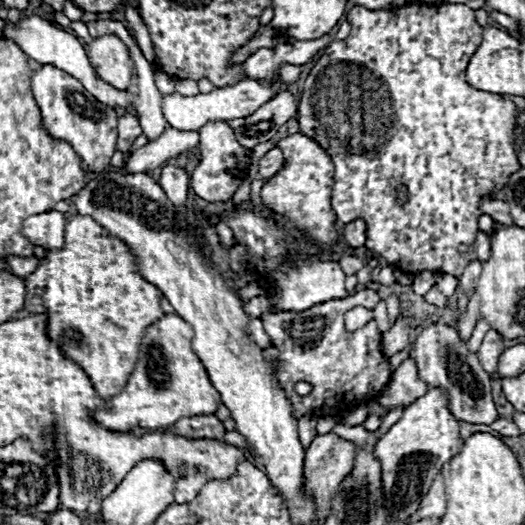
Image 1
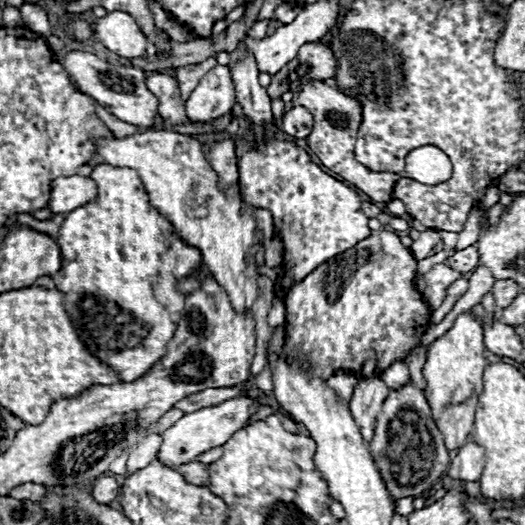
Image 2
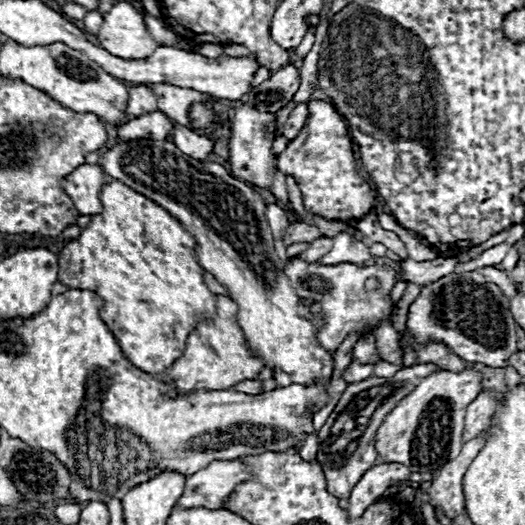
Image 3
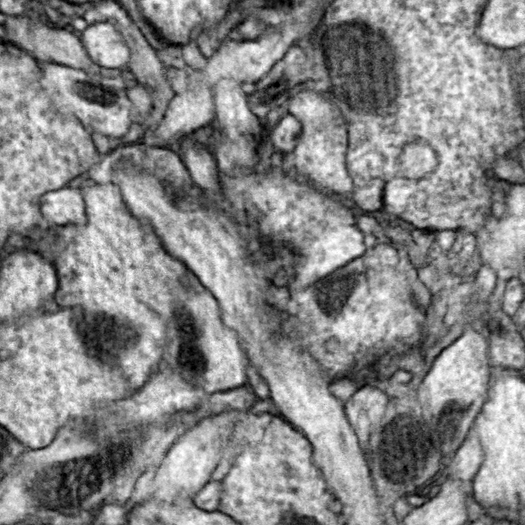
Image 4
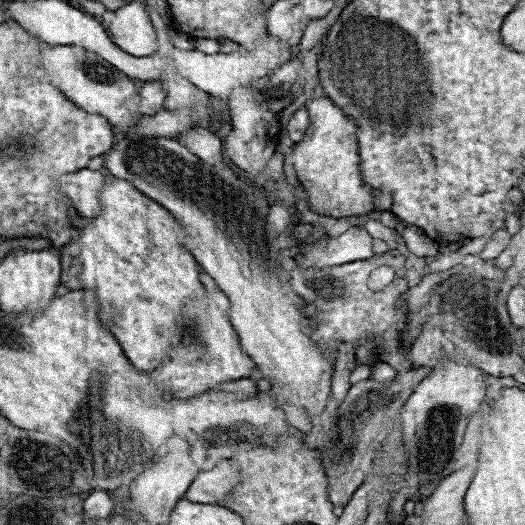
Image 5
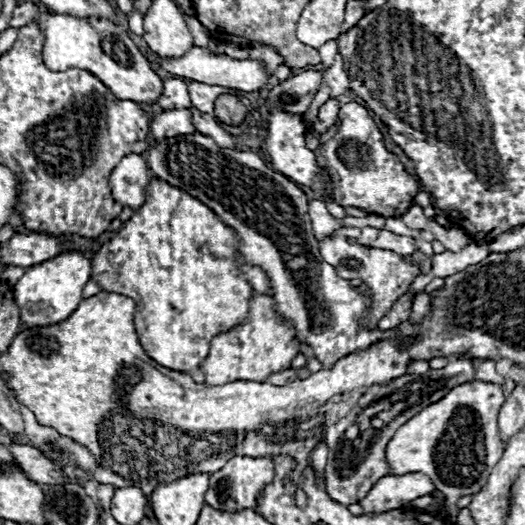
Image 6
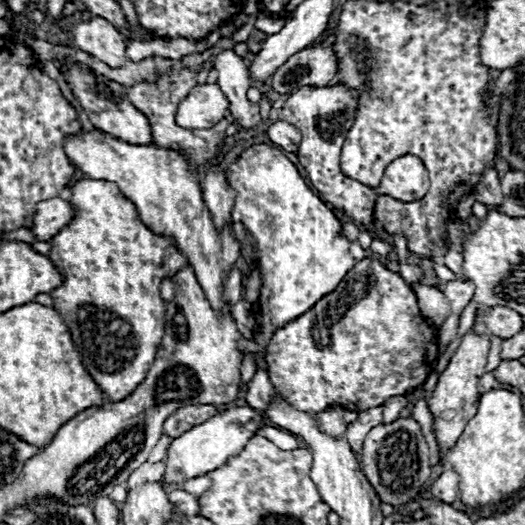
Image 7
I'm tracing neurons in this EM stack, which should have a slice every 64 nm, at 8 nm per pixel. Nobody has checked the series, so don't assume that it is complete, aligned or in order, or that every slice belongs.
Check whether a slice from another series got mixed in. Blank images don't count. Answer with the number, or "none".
none

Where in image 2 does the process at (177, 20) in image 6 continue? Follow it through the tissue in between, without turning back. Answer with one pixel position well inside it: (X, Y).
(117, 31)

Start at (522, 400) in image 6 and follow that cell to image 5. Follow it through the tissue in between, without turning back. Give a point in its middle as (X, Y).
(469, 454)

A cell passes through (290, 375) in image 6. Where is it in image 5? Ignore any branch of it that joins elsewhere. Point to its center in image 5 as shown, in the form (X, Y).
(246, 388)

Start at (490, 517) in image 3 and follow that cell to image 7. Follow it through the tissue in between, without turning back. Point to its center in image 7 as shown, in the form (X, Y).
(495, 454)

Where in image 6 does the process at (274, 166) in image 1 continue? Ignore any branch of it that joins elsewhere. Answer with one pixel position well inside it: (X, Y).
(329, 114)

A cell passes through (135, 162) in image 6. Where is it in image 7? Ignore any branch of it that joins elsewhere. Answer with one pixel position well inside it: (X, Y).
(52, 215)

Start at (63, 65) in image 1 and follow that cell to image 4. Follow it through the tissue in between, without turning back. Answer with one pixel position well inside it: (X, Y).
(59, 46)

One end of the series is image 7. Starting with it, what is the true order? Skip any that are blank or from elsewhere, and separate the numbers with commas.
7, 2, 4, 1, 5, 3, 6

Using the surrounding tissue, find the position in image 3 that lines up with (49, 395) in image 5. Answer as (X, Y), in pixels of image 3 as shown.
(45, 401)

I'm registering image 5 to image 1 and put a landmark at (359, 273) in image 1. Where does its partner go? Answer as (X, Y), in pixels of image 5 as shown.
(385, 235)

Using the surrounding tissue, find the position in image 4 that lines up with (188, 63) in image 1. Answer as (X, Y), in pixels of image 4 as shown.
(186, 29)

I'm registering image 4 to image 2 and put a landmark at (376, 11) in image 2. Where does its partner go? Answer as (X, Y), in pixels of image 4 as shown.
(362, 4)

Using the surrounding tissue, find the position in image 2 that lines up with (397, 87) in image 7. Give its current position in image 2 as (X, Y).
(412, 86)

